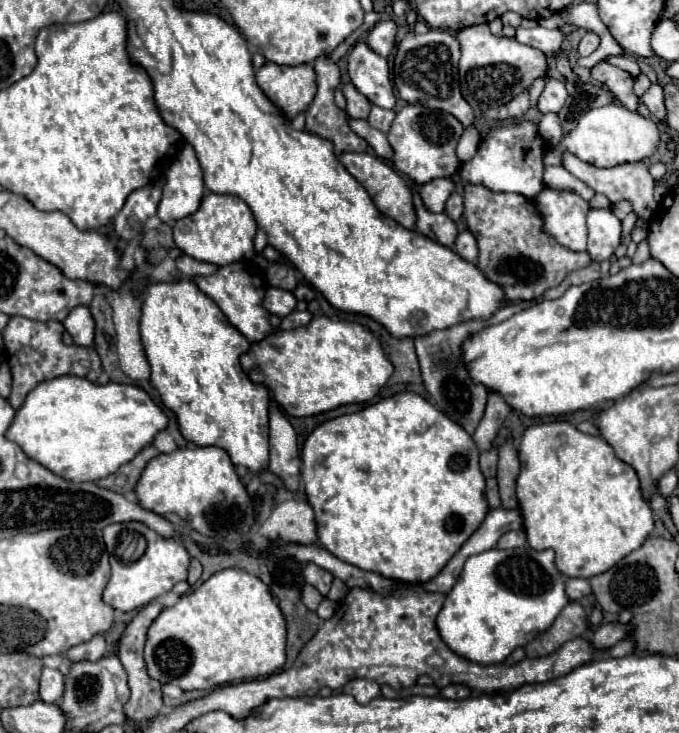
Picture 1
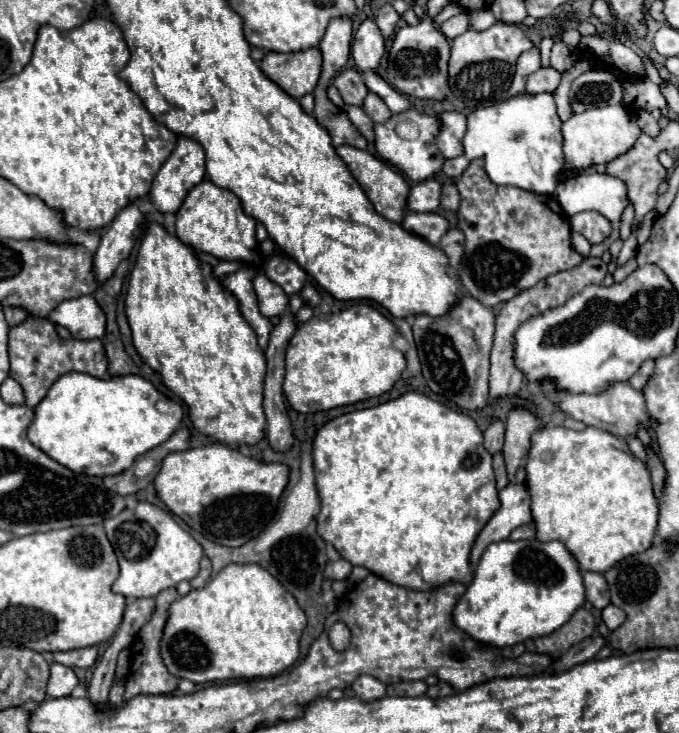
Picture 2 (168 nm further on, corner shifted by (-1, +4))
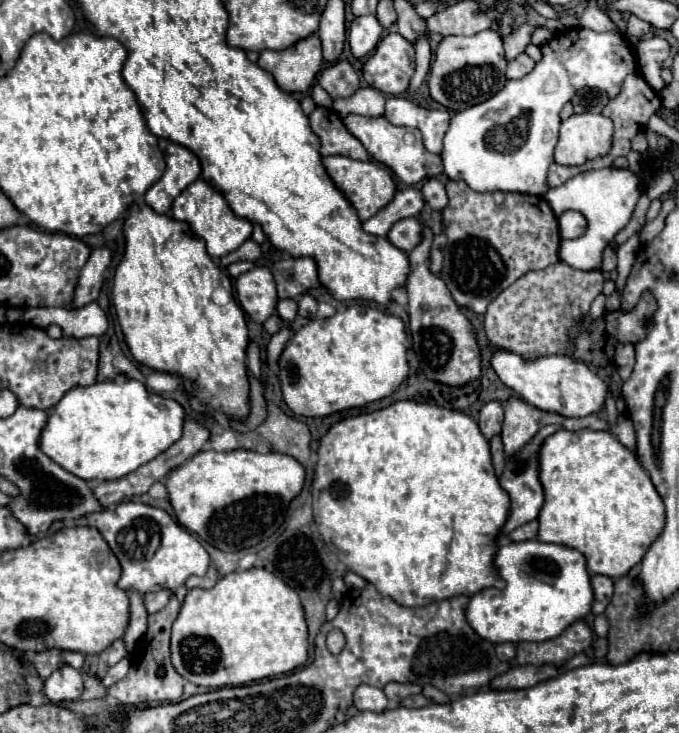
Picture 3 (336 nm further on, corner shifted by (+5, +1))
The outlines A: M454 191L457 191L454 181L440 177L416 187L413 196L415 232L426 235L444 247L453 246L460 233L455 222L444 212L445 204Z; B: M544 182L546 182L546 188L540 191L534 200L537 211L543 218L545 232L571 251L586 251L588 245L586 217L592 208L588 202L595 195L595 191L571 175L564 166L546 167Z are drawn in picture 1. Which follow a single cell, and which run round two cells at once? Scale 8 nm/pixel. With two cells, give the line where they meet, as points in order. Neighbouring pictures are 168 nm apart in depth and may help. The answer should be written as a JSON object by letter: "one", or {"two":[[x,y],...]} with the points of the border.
{"A":{"two":[[416,189],[421,202],[429,210],[443,212]]},"B":{"two":[[546,187],[572,190],[588,201]]}}

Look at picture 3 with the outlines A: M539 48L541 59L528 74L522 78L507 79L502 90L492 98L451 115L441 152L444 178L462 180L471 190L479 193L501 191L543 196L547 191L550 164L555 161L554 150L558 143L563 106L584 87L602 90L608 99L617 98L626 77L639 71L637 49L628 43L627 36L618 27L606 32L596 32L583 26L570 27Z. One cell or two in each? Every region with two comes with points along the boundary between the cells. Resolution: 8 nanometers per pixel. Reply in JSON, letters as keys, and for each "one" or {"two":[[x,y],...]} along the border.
{"A":"one"}

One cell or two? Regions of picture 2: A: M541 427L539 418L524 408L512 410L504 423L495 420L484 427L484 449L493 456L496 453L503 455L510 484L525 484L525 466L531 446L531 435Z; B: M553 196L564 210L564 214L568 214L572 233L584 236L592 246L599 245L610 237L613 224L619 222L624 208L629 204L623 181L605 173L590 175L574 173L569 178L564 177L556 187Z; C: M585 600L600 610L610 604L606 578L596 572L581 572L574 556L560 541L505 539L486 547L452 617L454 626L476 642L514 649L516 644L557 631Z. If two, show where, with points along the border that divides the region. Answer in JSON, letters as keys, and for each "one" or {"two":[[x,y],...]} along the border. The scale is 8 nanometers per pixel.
{"A":{"two":[[504,423],[504,442],[501,452]]},"B":{"two":[[569,216],[581,210],[597,210],[612,224]]},"C":{"two":[[582,572],[580,577],[583,583],[585,599]]}}

